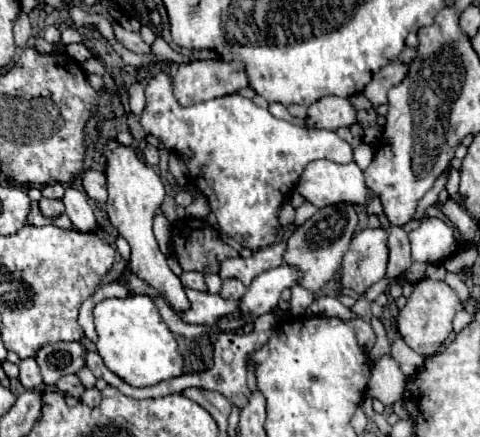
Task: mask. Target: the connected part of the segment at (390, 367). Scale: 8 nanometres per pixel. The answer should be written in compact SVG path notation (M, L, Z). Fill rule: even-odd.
M385 354L373 362L371 378L367 384L367 394L371 398L381 400L385 406L393 406L395 402L403 400L405 386L407 378L391 354Z

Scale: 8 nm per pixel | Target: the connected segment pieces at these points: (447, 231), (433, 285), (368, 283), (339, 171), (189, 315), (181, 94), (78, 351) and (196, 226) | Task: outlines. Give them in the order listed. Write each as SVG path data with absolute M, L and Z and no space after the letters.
M437 218L423 220L417 230L409 232L409 240L413 260L429 264L439 264L447 260L459 248L459 242L455 240L449 222Z
M423 278L415 284L411 298L407 300L405 308L399 312L397 330L409 348L413 348L421 356L429 356L435 354L447 342L451 334L451 320L459 310L463 310L463 304L451 286L447 286L445 282Z
M365 228L355 232L341 262L341 284L355 292L367 292L387 274L387 230Z
M315 160L305 168L303 176L295 184L295 190L301 196L305 196L311 204L315 204L317 208L333 206L333 204L339 204L339 202L347 202L347 204L357 206L357 204L367 204L367 200L369 200L369 190L367 190L363 172L355 162L335 164L335 162L329 162L329 160Z
M187 288L187 298L191 302L189 310L179 312L179 318L187 324L203 324L203 326L213 326L219 318L235 314L237 312L237 302L233 300L223 300L221 296L205 294L199 290Z
M199 60L181 64L173 76L173 94L181 106L233 94L247 86L245 68L239 62Z
M57 342L43 346L35 356L43 382L53 386L61 376L75 374L85 366L85 346L81 342Z
M183 218L171 224L171 252L179 260L183 270L197 270L203 274L217 274L219 264L227 258L237 258L239 252L227 244L227 240L205 220L197 218Z

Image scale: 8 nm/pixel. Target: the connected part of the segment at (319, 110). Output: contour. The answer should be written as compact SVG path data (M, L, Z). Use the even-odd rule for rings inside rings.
M325 96L319 104L309 106L307 122L313 128L327 128L337 130L341 126L353 126L357 122L357 110L349 102L349 98L339 96Z

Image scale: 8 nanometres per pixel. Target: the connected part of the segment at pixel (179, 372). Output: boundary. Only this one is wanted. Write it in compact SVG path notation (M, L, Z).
M133 294L127 298L105 298L93 308L97 330L97 352L105 366L125 380L129 386L143 388L161 380L183 376L185 360L179 352L177 340L161 322L161 314L149 296Z

